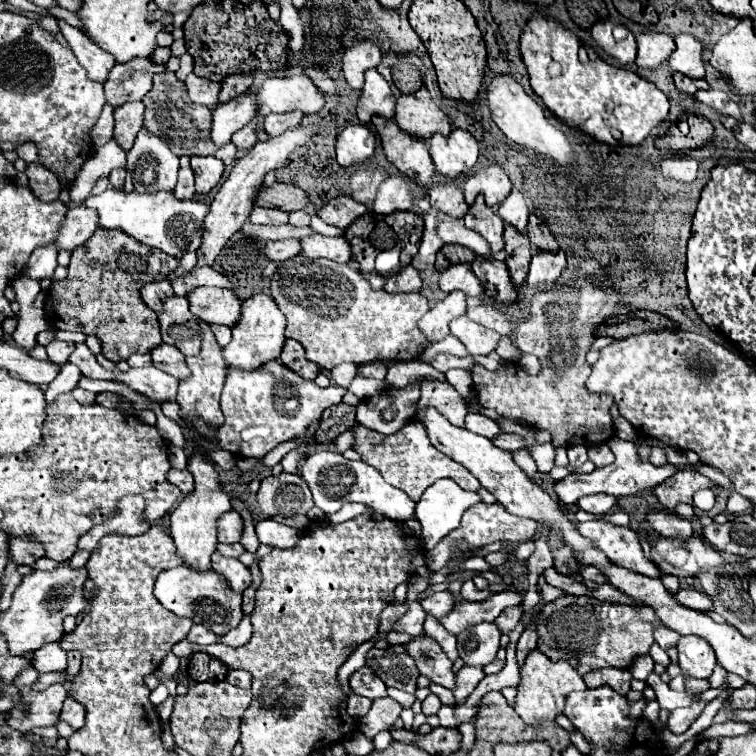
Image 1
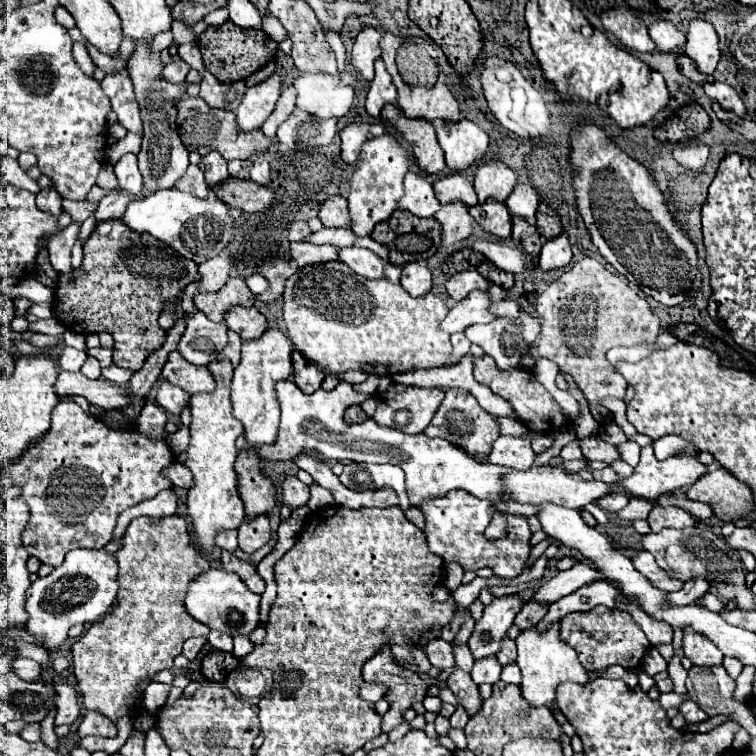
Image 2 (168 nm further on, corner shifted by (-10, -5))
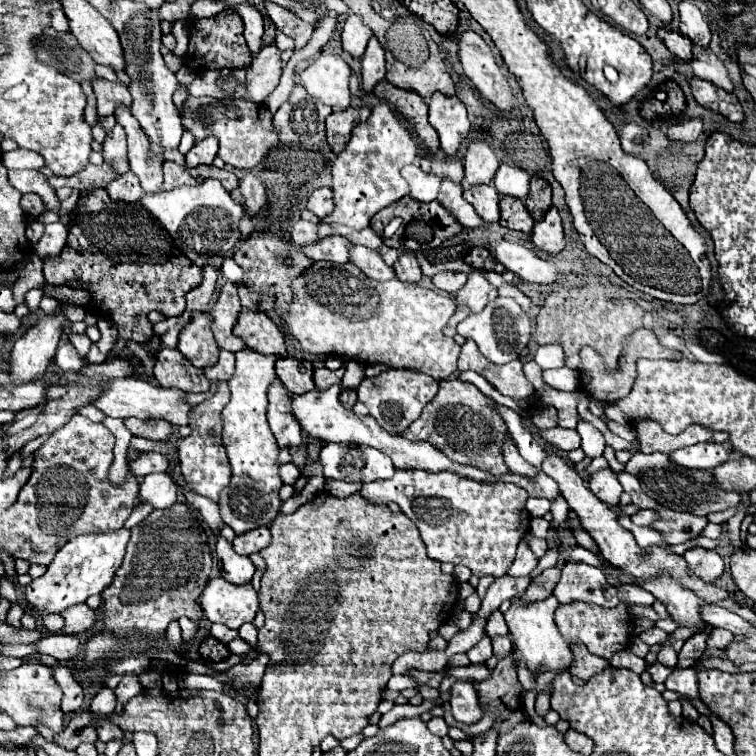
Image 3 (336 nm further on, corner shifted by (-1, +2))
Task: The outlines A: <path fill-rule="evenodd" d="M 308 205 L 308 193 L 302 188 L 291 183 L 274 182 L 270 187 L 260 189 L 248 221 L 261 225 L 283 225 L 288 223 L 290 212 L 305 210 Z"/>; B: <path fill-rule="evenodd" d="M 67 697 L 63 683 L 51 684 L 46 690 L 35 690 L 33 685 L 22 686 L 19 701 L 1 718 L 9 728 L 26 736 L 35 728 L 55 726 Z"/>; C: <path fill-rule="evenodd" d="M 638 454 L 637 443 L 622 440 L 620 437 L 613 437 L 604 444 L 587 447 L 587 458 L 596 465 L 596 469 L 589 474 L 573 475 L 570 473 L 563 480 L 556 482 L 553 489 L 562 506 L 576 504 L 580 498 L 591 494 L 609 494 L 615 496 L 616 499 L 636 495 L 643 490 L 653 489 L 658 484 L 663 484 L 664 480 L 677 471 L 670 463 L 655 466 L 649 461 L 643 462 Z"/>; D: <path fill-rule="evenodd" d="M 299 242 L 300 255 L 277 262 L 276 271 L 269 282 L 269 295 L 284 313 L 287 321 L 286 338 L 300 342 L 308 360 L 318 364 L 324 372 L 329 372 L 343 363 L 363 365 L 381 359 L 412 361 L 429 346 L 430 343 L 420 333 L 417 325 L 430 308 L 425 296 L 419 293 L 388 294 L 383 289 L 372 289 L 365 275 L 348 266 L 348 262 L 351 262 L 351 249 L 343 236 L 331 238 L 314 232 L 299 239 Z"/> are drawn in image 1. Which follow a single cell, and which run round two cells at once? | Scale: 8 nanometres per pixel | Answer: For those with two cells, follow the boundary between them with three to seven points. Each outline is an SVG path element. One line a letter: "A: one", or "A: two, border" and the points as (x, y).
A: two, border (255, 205), (275, 207), (283, 209), (288, 213)
B: one
C: two, border (606, 443), (614, 459), (606, 465), (596, 467)
D: two, border (300, 255), (308, 258), (327, 258), (347, 263)

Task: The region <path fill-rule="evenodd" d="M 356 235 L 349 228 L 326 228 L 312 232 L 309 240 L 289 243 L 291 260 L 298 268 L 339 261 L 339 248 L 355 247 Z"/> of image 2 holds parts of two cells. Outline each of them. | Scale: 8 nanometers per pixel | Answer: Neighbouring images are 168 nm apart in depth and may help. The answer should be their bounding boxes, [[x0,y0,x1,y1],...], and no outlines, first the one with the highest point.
[[309,228,356,248],[289,240,339,268]]

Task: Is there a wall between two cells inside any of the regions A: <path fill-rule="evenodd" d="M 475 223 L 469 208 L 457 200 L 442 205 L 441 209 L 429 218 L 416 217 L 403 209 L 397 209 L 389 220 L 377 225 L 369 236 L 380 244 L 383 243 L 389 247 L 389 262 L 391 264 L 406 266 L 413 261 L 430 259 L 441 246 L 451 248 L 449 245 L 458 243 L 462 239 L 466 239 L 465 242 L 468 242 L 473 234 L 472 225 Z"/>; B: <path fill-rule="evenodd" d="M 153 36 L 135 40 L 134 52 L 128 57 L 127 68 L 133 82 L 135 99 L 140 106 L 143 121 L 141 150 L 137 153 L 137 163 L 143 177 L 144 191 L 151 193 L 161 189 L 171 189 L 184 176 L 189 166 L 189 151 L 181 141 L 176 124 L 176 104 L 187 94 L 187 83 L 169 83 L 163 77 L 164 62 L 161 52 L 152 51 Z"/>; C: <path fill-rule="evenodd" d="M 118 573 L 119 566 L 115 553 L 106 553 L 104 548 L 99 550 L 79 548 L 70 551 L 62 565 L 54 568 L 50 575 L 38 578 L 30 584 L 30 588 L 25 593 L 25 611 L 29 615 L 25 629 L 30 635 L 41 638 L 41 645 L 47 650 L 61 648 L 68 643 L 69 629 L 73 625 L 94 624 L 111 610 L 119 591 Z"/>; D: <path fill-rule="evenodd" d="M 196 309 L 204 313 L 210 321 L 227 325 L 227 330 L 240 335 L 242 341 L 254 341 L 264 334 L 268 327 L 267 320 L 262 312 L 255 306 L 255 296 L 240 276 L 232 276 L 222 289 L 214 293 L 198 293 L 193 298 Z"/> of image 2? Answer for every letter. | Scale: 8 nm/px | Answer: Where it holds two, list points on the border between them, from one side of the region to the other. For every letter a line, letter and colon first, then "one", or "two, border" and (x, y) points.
A: two, border (433, 215), (441, 227), (441, 245)
B: one
C: one
D: two, border (254, 306), (232, 306), (224, 315), (223, 321), (225, 323)

